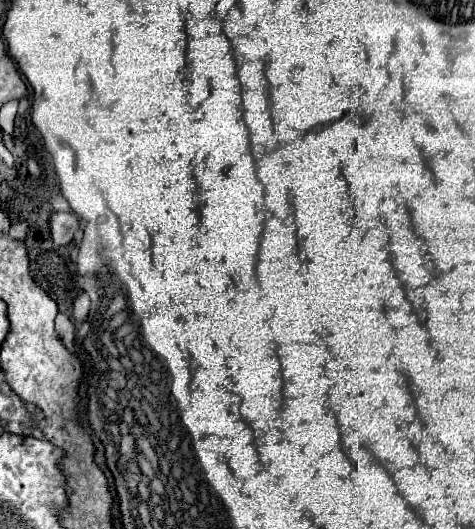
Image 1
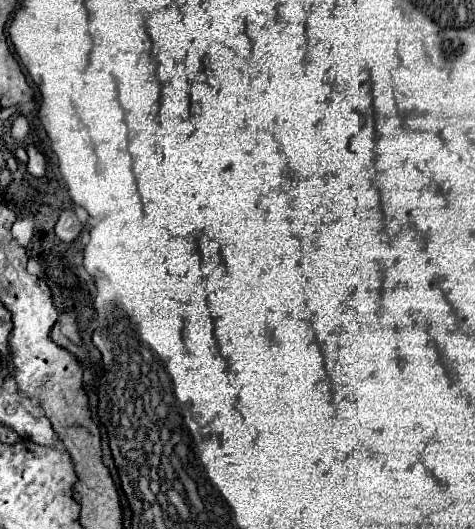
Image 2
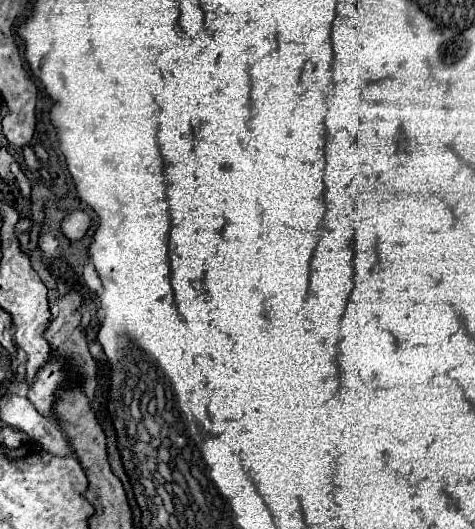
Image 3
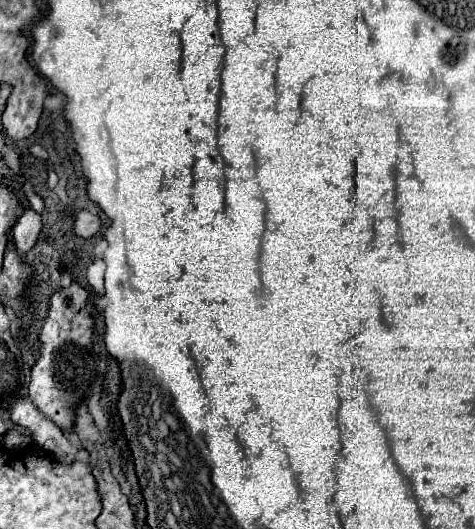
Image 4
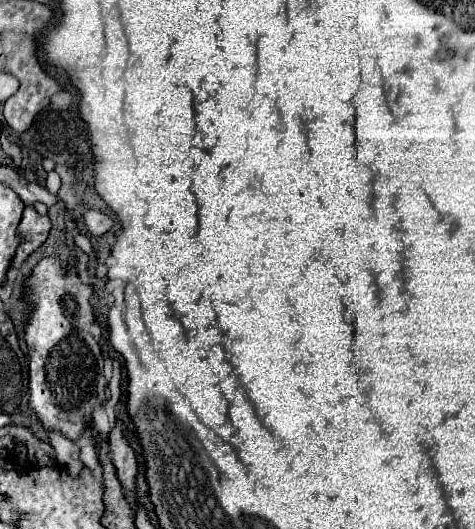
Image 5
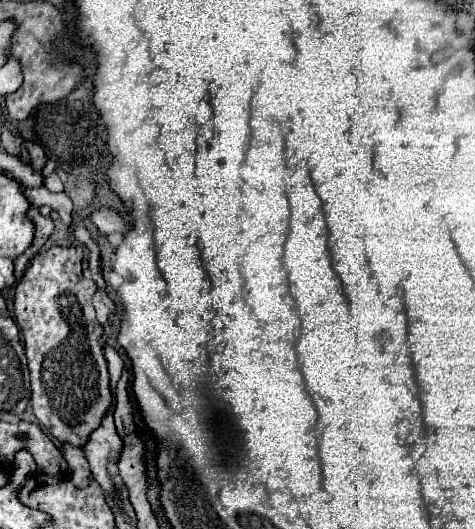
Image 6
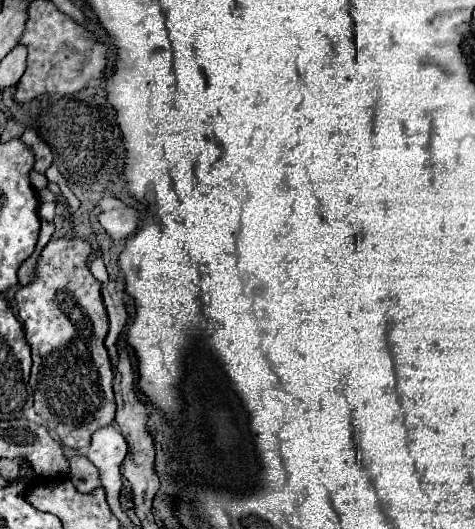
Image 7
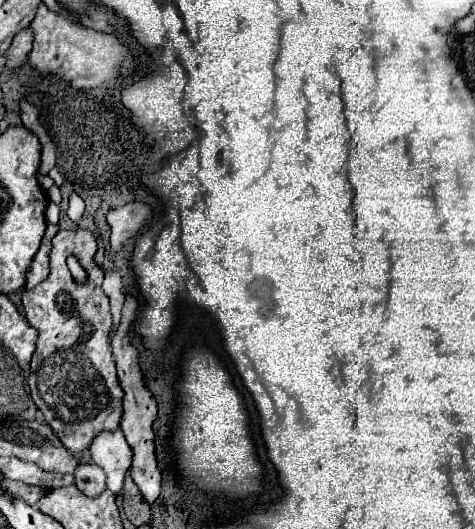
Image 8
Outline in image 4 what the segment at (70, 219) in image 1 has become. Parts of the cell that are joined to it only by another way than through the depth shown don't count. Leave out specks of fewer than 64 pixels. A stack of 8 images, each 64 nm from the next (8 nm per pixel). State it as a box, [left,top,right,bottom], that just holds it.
[72,210,102,238]

